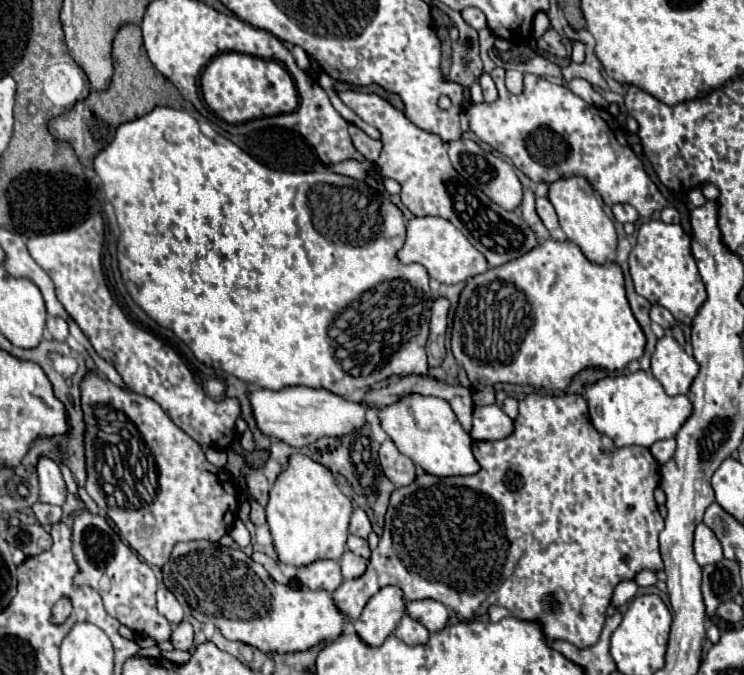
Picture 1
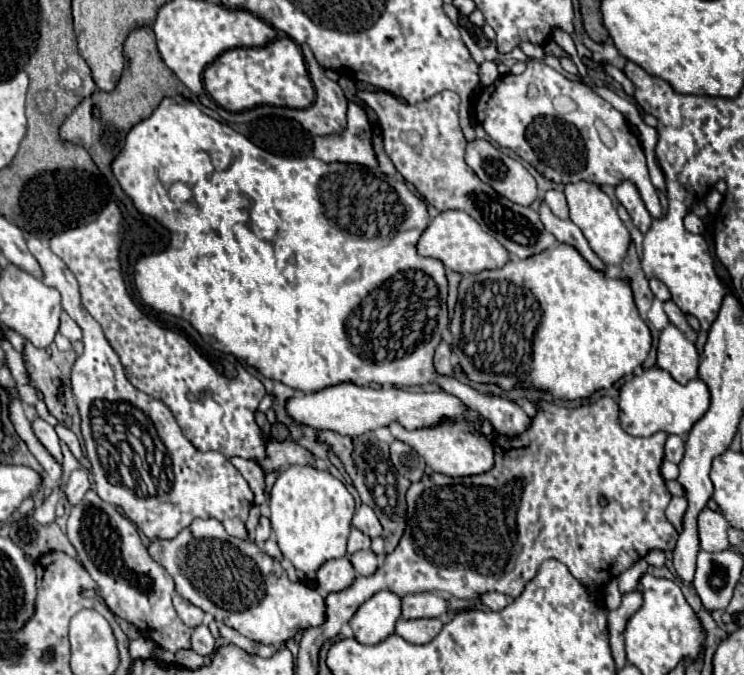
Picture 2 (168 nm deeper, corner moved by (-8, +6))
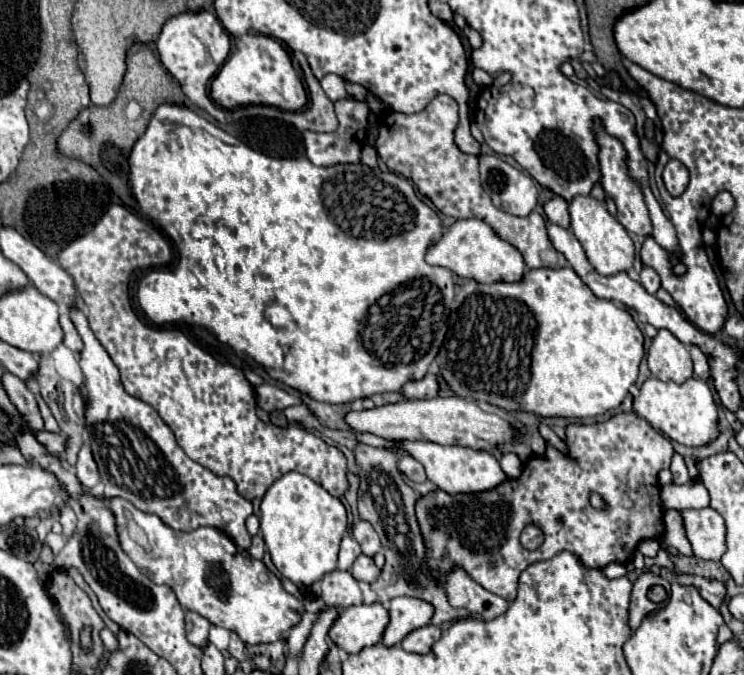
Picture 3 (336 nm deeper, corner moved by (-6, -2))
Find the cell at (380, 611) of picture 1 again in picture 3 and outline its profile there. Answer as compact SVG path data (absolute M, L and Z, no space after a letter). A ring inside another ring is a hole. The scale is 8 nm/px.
M358 604L338 610L328 636L338 648L356 654L366 646L378 644L386 626L388 610L382 604Z

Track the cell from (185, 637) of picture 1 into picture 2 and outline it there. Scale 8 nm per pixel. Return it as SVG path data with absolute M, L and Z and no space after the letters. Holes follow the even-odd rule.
M200 624L198 628L192 630L190 642L192 642L192 650L196 650L200 656L210 656L216 650L214 636L210 634L208 626L204 626L204 624Z

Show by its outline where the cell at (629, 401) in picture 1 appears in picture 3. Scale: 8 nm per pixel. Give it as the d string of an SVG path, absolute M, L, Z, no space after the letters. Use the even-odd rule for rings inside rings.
M648 378L640 388L640 396L634 400L634 412L646 418L656 430L684 446L704 446L714 442L720 434L718 406L714 402L712 390L706 382L696 378L688 378L684 384Z

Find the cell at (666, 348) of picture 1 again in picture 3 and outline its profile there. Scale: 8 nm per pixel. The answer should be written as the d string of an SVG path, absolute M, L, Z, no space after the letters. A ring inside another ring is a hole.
M658 330L656 338L650 344L648 350L648 368L652 372L654 378L658 380L672 380L676 384L686 382L688 378L692 378L692 360L690 360L690 352L688 348L668 330Z

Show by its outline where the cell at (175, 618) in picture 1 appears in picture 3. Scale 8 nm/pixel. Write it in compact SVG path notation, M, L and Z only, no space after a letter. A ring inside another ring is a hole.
M186 612L186 636L194 646L204 648L204 644L208 644L208 630L210 622L206 618L196 612Z

